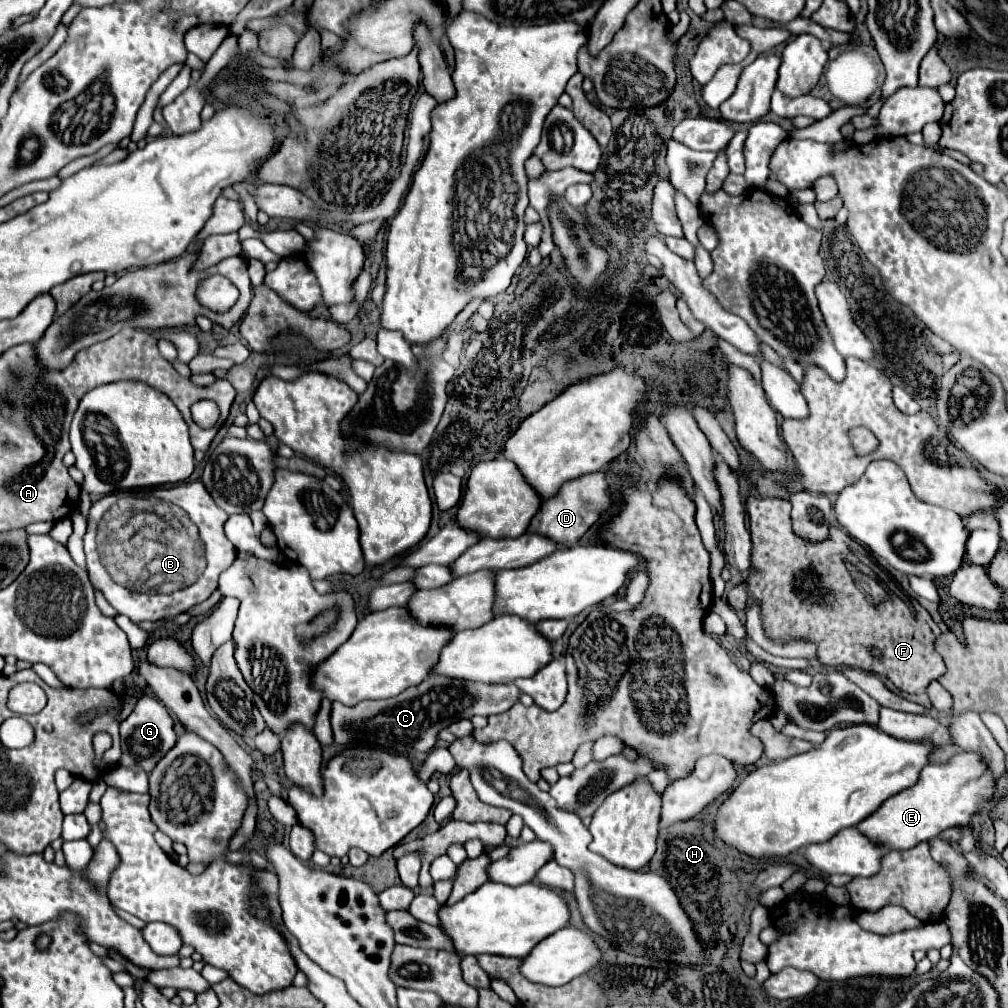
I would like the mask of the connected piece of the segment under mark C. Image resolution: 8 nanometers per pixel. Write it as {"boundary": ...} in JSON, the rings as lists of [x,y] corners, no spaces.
{"boundary":[[[429,676],[421,684],[411,686],[403,690],[401,694],[387,698],[387,700],[363,700],[355,706],[343,706],[341,702],[331,704],[331,726],[333,726],[333,738],[335,744],[341,748],[375,748],[383,750],[389,754],[399,754],[399,756],[415,756],[415,754],[427,754],[435,742],[437,736],[443,728],[449,724],[461,720],[461,718],[471,718],[475,714],[479,716],[491,716],[491,714],[501,714],[509,710],[515,702],[519,700],[519,688],[515,684],[479,684],[479,682],[463,682],[463,680],[451,680],[445,676]]]}

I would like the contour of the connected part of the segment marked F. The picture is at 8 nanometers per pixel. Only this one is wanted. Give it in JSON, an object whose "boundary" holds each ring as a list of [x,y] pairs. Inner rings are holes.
{"boundary":[[[747,498],[745,510],[751,518],[751,574],[745,582],[737,584],[729,594],[727,602],[735,610],[747,608],[751,602],[759,602],[763,614],[763,628],[769,638],[779,642],[789,642],[791,638],[807,638],[817,644],[817,660],[823,666],[849,666],[865,672],[873,672],[889,678],[899,690],[915,694],[927,688],[933,680],[939,680],[945,674],[943,658],[935,650],[935,636],[939,628],[933,620],[915,616],[911,608],[901,600],[893,598],[891,602],[883,602],[879,606],[867,604],[865,596],[853,584],[851,574],[843,564],[843,550],[847,548],[845,538],[841,536],[841,528],[831,528],[829,538],[821,542],[809,542],[793,532],[791,526],[791,504],[783,498]],[[867,648],[877,648],[881,656],[873,656]]]}

